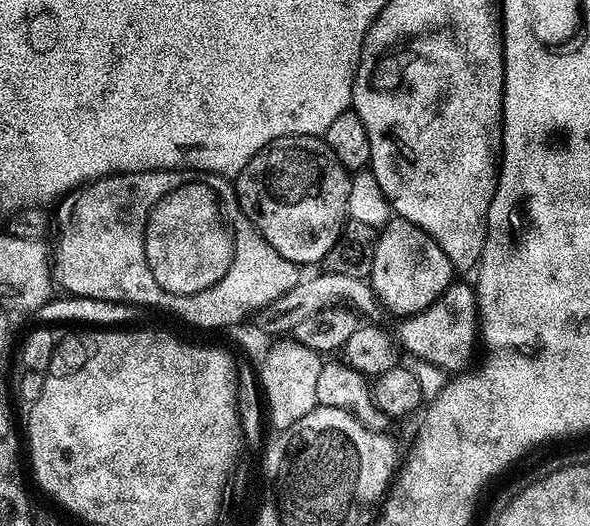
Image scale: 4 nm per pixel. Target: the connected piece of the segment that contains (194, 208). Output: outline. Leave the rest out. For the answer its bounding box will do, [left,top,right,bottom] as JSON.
[145,180,234,296]

